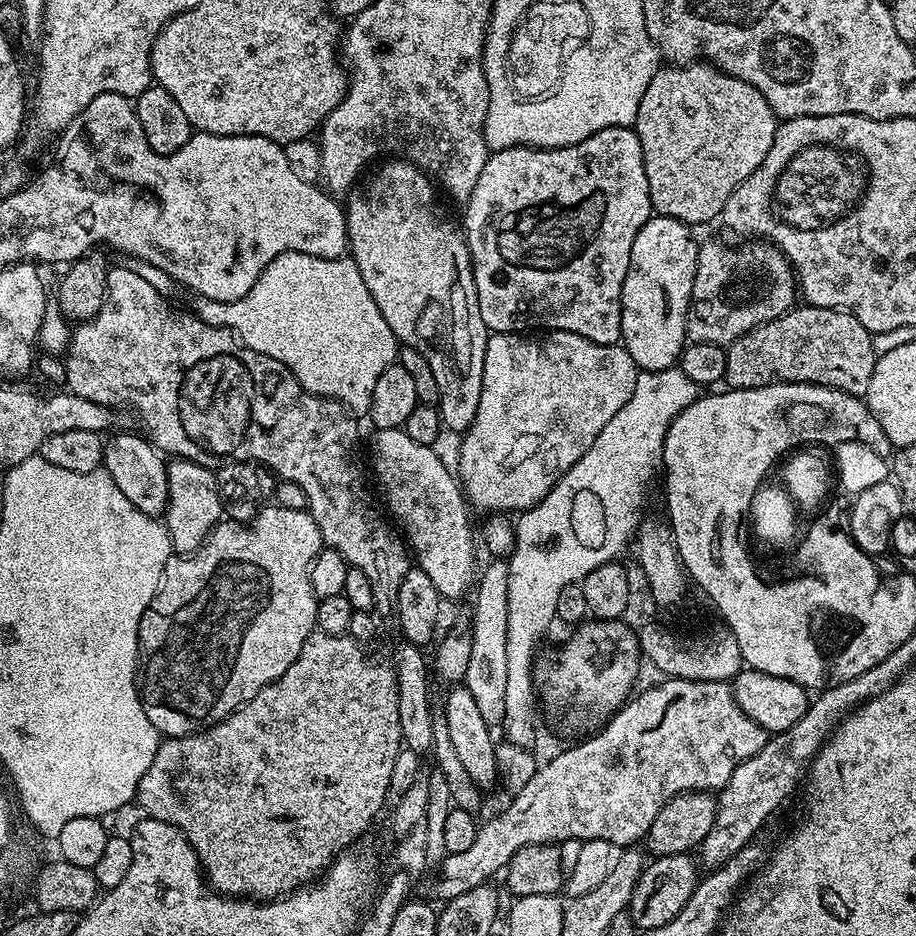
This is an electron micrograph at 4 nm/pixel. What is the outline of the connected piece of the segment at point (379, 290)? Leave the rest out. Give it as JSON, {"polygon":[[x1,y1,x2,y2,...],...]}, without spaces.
{"polygon":[[399,158,381,164,384,165,373,174,368,184,368,209,347,213,350,256,356,261,362,282,366,282,366,290,370,290,378,310,382,310,386,326,390,326,405,349,417,352,430,368,436,383,435,395,440,396,438,411,443,427,463,434,476,417,486,343,468,242,457,225,455,228,446,217,440,216,436,196,432,193,433,181,425,173]]}

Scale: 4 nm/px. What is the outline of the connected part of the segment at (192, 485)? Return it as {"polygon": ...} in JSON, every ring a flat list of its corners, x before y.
{"polygon":[[172,458,168,466,168,510,166,527,172,539,173,549,180,554,191,554,204,543,225,515,224,504,220,501,220,488,216,485,213,469,206,464,195,464,189,460]]}

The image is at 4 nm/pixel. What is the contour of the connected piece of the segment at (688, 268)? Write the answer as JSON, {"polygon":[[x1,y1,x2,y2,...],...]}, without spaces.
{"polygon":[[653,214,638,230,630,250,630,266,622,282,620,295,620,340,640,372,657,372,673,367,684,351,688,334,688,304,696,273,697,241,692,241,693,229,681,220]]}

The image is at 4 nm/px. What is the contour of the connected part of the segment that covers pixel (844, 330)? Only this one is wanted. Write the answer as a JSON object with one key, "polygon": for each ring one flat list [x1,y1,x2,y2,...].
{"polygon":[[794,306,784,316,742,334,733,344,727,345,723,383,729,389,761,388,771,384,817,384,863,397,870,386,870,374,874,374,876,357,872,333,852,313,838,308]]}

